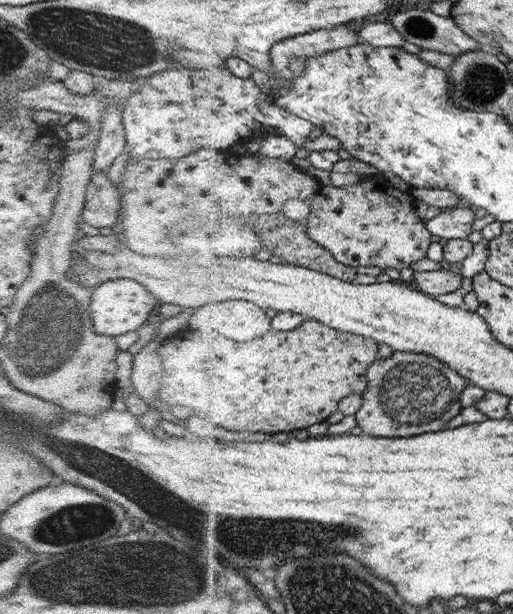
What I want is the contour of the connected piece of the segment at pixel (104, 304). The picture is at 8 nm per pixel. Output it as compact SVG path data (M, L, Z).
M117 278L108 280L92 288L91 317L93 327L98 334L112 337L135 331L147 323L148 314L156 306L156 298L146 287L133 279Z

